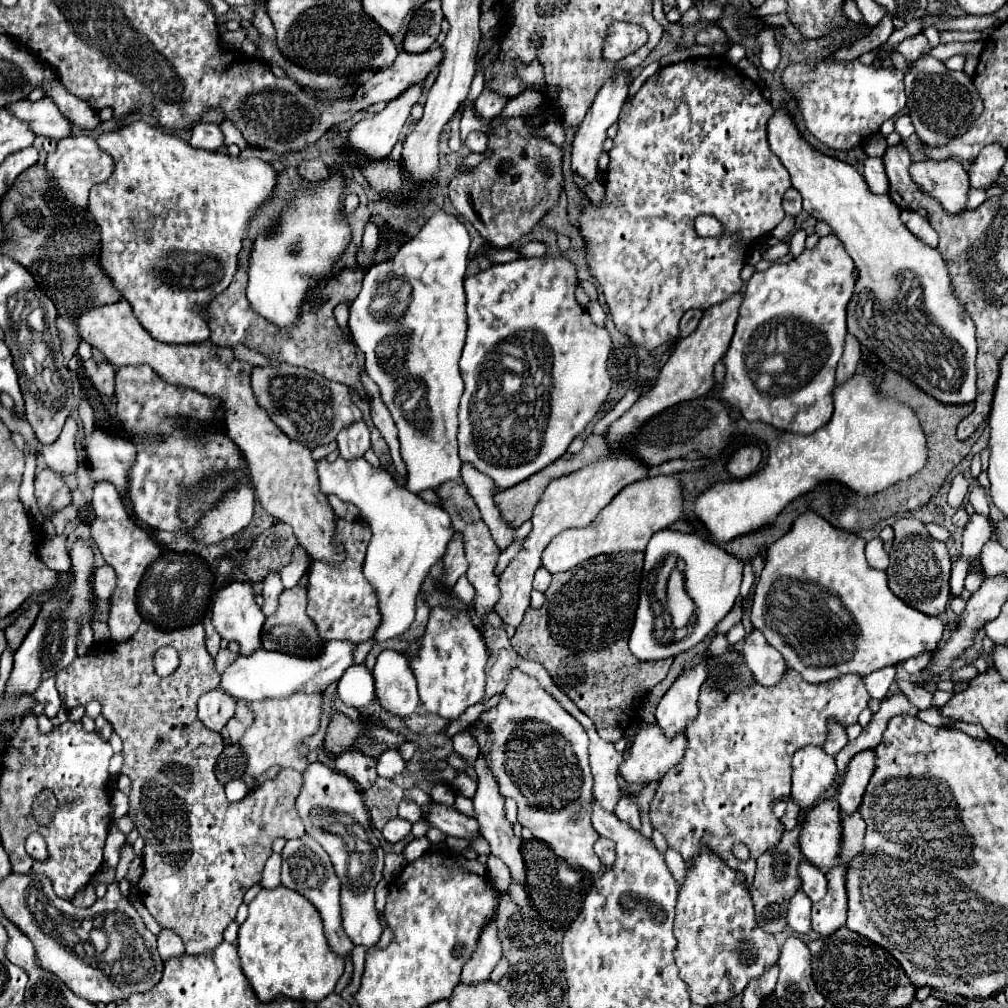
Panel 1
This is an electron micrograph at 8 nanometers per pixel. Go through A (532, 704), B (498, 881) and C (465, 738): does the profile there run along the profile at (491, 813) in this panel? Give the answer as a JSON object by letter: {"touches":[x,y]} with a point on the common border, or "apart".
{"A":{"touches":[493,773]},"B":{"touches":[502,862]},"C":{"touches":[473,766]}}

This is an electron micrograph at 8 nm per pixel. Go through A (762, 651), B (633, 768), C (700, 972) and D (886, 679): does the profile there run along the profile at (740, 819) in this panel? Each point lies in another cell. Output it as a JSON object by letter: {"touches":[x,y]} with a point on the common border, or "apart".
{"A":{"touches":[774,683]},"B":{"touches":[680,759]},"C":{"touches":[696,851]},"D":{"touches":[866,687]}}

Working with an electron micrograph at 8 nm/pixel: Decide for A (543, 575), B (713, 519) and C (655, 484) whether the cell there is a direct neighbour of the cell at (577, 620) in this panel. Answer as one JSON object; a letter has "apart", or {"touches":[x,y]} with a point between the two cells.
{"A":{"touches":[549,584]},"B":"apart","C":{"touches":[597,556]}}

